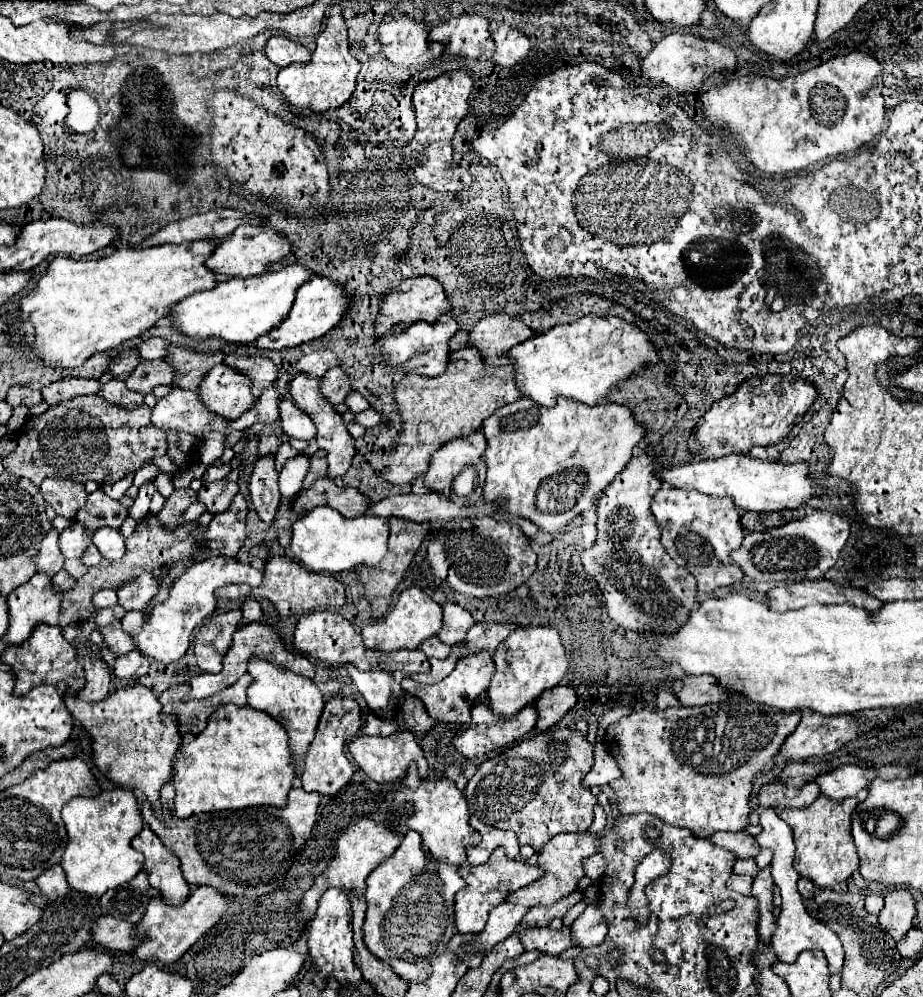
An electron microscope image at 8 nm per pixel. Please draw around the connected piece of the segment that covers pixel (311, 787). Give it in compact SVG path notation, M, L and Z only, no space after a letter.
M332 697L326 703L324 713L322 713L320 723L318 723L318 729L316 729L316 737L310 743L308 753L304 757L304 773L302 773L302 789L304 791L334 795L342 787L348 785L348 781L354 775L354 765L346 757L344 745L350 739L354 739L354 735L358 735L360 725L362 725L360 707L354 699L350 699L350 697Z

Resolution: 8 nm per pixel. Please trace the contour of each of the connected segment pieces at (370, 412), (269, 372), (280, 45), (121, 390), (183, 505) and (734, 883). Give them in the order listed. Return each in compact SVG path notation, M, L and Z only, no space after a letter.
M366 409L366 411L358 413L354 421L356 421L356 423L360 423L360 425L364 425L366 429L370 429L370 427L376 427L378 423L384 423L384 421L386 421L386 417L382 415L382 411L374 411L374 409Z
M228 353L224 357L224 363L236 371L242 371L250 375L252 379L252 393L258 399L260 393L278 377L278 367L266 359L266 357L244 357L238 353Z
M276 35L270 37L266 43L266 55L268 59L278 65L278 67L286 67L290 63L306 63L310 59L310 51L308 47L284 37L284 35Z
M110 379L106 385L102 385L100 395L108 403L120 405L120 407L134 407L144 401L144 395L136 395L136 391L128 391L126 383L120 379Z
M192 489L190 491L174 491L166 499L162 511L158 513L160 523L166 527L176 527L182 521L182 515L188 509L188 505L192 505L196 501L196 495L198 495L198 491L192 491Z
M732 875L730 877L730 887L742 895L752 895L750 885L752 885L752 877L746 877L746 875Z

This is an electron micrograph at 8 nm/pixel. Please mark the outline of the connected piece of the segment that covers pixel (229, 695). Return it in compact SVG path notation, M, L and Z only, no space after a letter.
M246 673L240 681L236 681L232 687L224 689L218 699L220 699L220 705L226 705L226 703L234 703L234 705L240 705L244 707L246 705L246 687L252 683L252 675Z

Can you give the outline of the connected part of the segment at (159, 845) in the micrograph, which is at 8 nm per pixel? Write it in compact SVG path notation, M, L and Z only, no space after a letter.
M144 825L134 837L132 847L142 851L146 857L144 871L148 873L150 885L160 889L166 903L182 905L190 895L190 887L182 877L180 859L172 855L172 851L150 831L148 825Z

